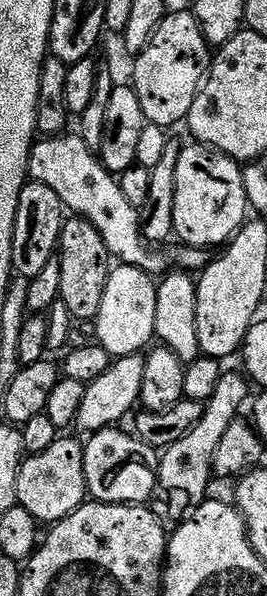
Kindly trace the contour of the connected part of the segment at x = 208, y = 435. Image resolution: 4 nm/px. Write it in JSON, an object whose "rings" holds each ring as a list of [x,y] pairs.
{"rings":[[[221,372],[218,384],[214,387],[214,395],[210,395],[210,399],[203,402],[204,410],[198,423],[191,425],[186,435],[182,435],[182,439],[163,446],[156,467],[158,488],[150,505],[152,513],[160,520],[161,525],[179,525],[191,510],[205,501],[207,493],[204,492],[208,489],[208,477],[213,476],[214,447],[218,447],[222,431],[226,431],[228,424],[241,412],[240,404],[249,400],[248,389],[250,390],[250,382],[243,372]]]}

